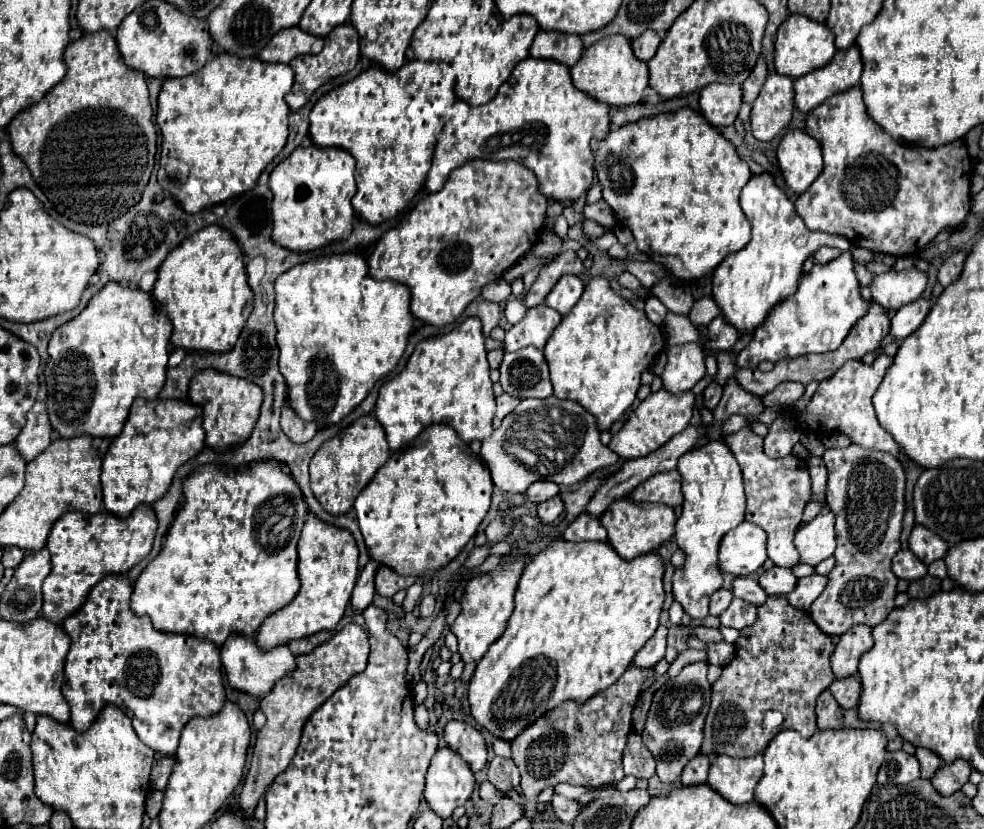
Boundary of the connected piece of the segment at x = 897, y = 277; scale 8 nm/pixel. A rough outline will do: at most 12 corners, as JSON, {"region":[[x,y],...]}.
{"region":[[917,268],[879,274],[873,300],[897,310],[921,296],[927,272]]}

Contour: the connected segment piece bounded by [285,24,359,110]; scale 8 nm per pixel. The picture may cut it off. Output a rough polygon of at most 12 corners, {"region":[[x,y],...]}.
{"region":[[351,24],[325,36],[319,54],[291,62],[295,90],[291,110],[333,76],[355,68],[359,36]]}

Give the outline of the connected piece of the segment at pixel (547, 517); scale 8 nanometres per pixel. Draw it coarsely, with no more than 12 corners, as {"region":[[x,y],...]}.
{"region":[[559,496],[537,504],[543,524],[553,524],[565,506]]}

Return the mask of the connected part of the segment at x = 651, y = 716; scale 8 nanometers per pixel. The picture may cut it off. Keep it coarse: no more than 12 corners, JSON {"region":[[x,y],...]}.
{"region":[[707,664],[653,694],[641,738],[675,784],[703,740]]}

